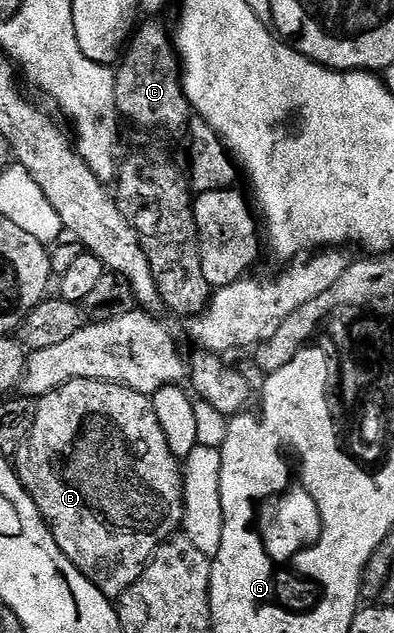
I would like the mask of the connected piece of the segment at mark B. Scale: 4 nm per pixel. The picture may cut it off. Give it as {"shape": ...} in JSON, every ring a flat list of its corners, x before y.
{"shape":[[73,380,41,397,37,401,37,406,36,422,32,422,32,434,28,434,24,446,20,446,16,457,18,481,36,502,44,522,50,528,52,538,56,538,56,546,60,546,62,553,78,567,80,574,84,574,84,578,88,578,88,582,95,584,105,596,111,598,122,596,128,590,128,586,132,586,132,582,140,578,140,574,154,557,154,551,182,527,185,506,183,465,169,448,168,439,160,426,160,419,153,409,151,397,126,388,122,384,113,384,107,380]]}

